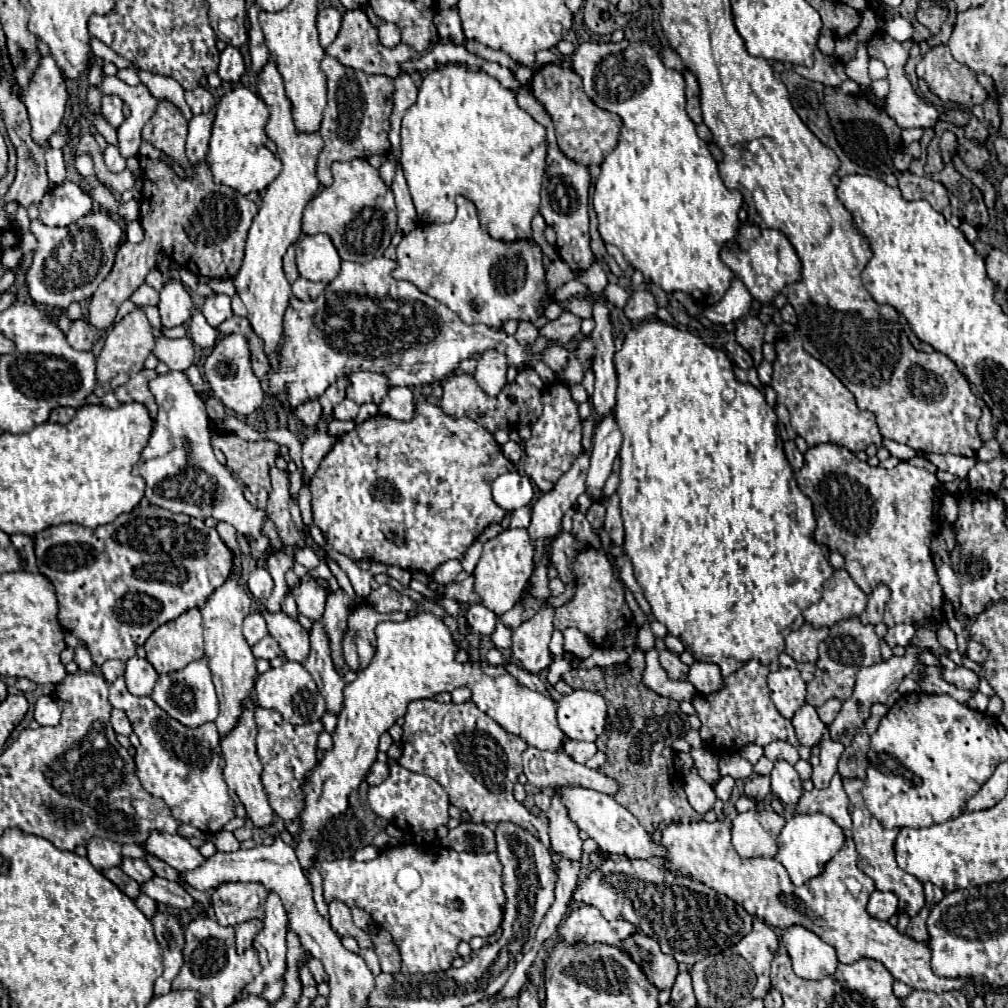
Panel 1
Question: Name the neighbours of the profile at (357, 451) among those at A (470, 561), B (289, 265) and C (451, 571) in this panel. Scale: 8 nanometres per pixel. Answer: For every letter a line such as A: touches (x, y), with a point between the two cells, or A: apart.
A: touches (466, 549)
B: apart
C: touches (446, 562)

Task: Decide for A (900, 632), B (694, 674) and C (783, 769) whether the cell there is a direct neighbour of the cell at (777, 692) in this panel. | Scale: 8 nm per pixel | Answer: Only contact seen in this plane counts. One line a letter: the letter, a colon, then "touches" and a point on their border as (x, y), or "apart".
A: apart
B: apart
C: apart

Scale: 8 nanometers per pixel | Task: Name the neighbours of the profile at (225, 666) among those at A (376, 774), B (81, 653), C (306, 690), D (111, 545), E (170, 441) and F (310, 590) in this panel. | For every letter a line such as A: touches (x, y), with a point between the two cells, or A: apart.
A: apart
B: apart
C: touches (254, 685)
D: touches (230, 569)
E: touches (232, 526)
F: apart

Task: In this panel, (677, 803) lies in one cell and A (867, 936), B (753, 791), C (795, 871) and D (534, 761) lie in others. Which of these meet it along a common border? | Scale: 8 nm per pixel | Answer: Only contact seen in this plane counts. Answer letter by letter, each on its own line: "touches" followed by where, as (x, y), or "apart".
A: touches (682, 822)
B: apart
C: apart
D: touches (613, 779)

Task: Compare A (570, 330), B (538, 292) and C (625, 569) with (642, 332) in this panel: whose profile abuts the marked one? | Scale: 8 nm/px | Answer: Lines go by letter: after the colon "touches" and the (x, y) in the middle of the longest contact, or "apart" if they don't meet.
A: apart
B: apart
C: touches (638, 583)

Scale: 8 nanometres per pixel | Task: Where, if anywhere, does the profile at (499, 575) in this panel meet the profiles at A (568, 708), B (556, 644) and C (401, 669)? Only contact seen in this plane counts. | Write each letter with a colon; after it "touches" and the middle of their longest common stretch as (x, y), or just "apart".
A: apart
B: apart
C: apart

